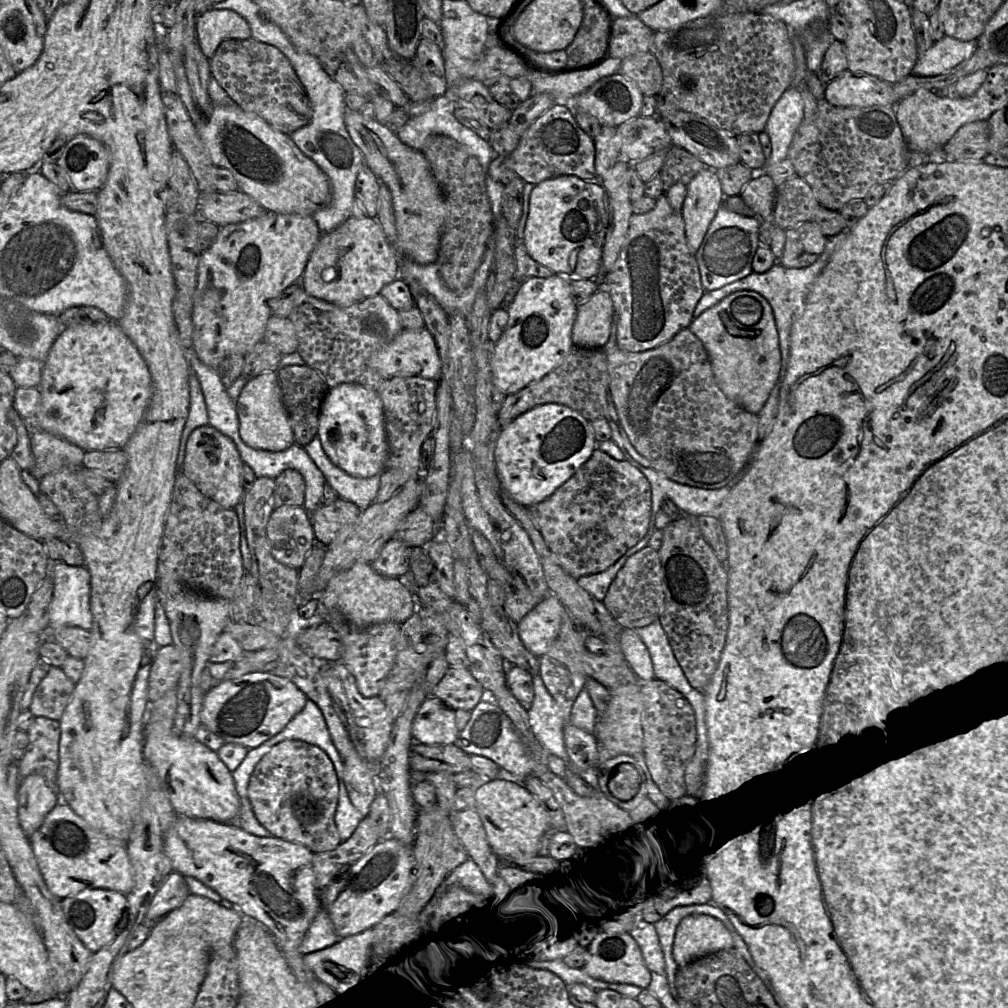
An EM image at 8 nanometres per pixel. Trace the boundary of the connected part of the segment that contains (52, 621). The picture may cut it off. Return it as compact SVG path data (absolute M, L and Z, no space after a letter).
M62 561L50 562L54 582L49 610L48 632L64 626L91 630L91 575L86 566L70 566Z

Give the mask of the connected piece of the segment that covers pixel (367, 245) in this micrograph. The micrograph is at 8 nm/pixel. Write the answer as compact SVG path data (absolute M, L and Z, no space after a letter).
M352 215L333 231L321 235L306 264L301 277L301 287L315 298L339 306L351 306L379 294L383 287L398 277L399 256L389 243L379 222L367 215Z

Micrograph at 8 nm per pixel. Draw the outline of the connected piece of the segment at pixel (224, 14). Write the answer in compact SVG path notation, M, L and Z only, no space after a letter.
M211 8L197 16L197 42L209 60L224 40L248 39L250 37L249 24L235 11Z

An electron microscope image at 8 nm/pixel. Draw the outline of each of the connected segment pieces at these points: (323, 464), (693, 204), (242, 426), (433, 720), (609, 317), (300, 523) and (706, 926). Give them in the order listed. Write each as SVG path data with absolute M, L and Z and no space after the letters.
M318 436L304 446L304 449L323 473L326 483L340 498L353 502L361 510L368 508L376 500L380 488L380 474L367 478L348 474L330 460Z
M708 167L702 169L687 185L681 214L685 223L686 239L694 255L723 199L717 172Z
M266 371L251 378L235 401L239 419L239 433L243 442L254 449L278 452L294 444L290 419L282 401L276 371Z
M429 695L420 706L412 725L416 742L423 744L454 744L459 734L455 710L439 698Z
M598 289L578 306L572 329L574 348L604 348L610 337L613 319L614 302L610 293Z
M283 506L270 515L266 527L275 560L299 569L317 543L312 519L303 506Z
M689 915L676 929L673 958L681 968L698 958L733 947L733 938L721 921L709 915Z

